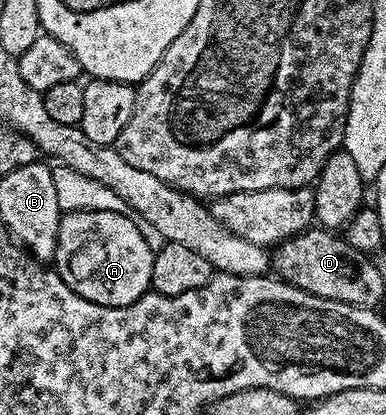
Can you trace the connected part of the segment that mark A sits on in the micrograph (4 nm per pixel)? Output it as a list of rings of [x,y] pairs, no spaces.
[[[80,209],[62,216],[55,268],[63,283],[83,295],[83,299],[91,299],[100,305],[123,307],[150,292],[155,249],[141,234],[142,226],[129,217],[124,217],[117,209]]]

